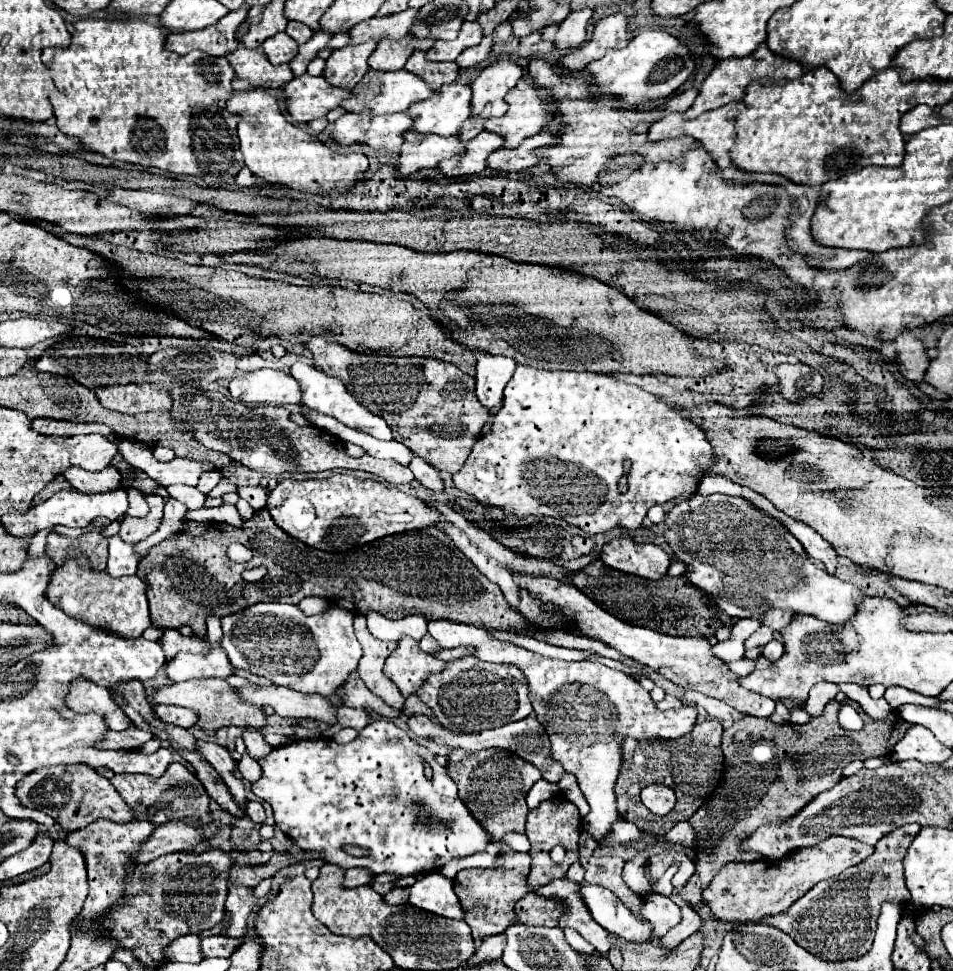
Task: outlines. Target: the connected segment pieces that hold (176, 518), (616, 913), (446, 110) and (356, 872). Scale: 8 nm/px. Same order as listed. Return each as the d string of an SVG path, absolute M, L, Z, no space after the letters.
M159 485L154 494L164 499L163 519L156 532L137 543L135 549L137 549L141 555L147 555L147 551L153 546L159 544L173 534L180 532L184 525L182 521L183 515L187 513L187 507L185 507L183 503L179 503L177 499L171 499L165 487Z
M581 883L579 885L583 903L587 905L591 917L605 927L607 931L613 931L627 941L635 943L647 943L653 931L653 925L649 921L637 919L617 897L615 893L607 891L601 885L591 885L591 883Z
M461 83L443 85L431 99L407 109L415 125L413 131L453 135L471 117L471 87Z
M347 869L345 871L345 879L343 879L343 887L359 887L359 885L367 885L371 881L371 873L367 869Z

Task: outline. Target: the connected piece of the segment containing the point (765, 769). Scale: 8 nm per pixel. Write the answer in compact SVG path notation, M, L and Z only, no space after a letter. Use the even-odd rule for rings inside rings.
M835 699L825 705L821 715L811 717L805 725L775 725L771 719L755 719L751 715L745 715L741 721L733 723L723 731L723 779L719 787L713 791L711 799L707 799L689 819L695 833L701 835L701 841L695 841L693 845L695 875L677 893L683 901L687 901L689 907L701 909L707 905L707 901L701 899L701 891L707 889L711 879L719 873L719 869L725 863L763 859L763 855L759 853L741 849L743 841L753 831L757 831L759 825L765 825L767 821L787 821L787 817L799 813L799 809L803 809L807 801L815 799L819 793L831 789L835 783L843 779L843 767L847 763L855 759L865 761L869 757L889 755L893 751L895 741L899 741L907 729L907 723L901 719L901 715L893 711L887 719L875 721L859 707L859 703L851 699L847 699L847 703L857 709L865 723L861 731L847 731L837 723L837 711L841 703L837 703ZM737 725L741 729L747 729L753 735L753 739L747 743L735 743L733 733L737 731ZM763 739L771 745L773 751L773 757L765 765L757 763L751 757L751 747Z

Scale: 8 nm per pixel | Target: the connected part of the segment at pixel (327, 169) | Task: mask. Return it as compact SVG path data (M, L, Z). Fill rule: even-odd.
M265 89L233 91L227 101L227 111L241 117L237 131L245 165L267 183L287 185L297 191L327 193L333 187L349 189L369 167L369 161L363 153L337 153L311 133L303 131L299 125L289 123L277 105L277 99Z

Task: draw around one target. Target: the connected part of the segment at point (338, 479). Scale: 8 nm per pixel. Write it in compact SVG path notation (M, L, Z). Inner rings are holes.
M333 475L327 479L283 479L267 497L273 521L291 537L321 551L349 551L385 535L423 529L437 523L437 509L373 479Z

